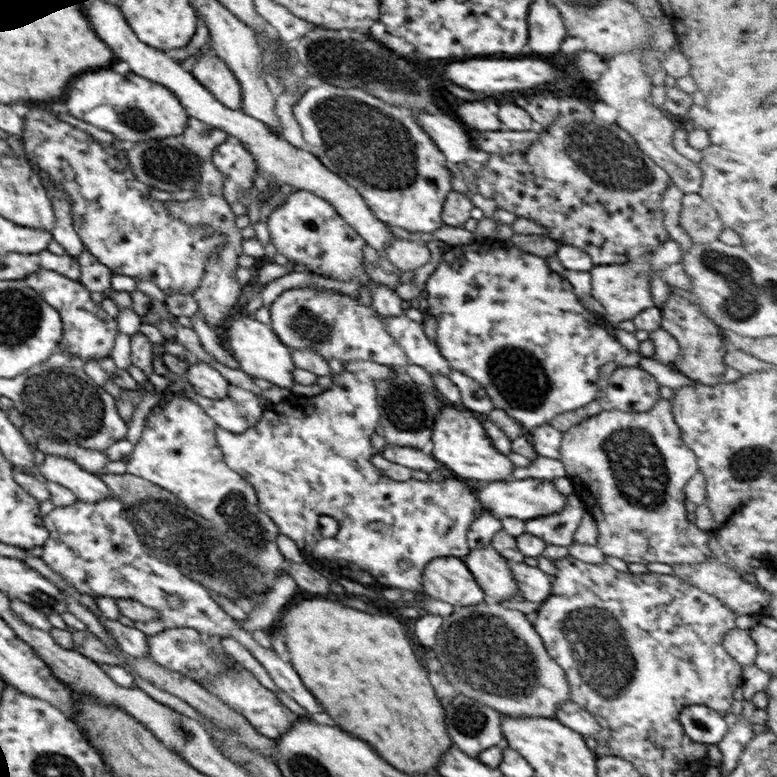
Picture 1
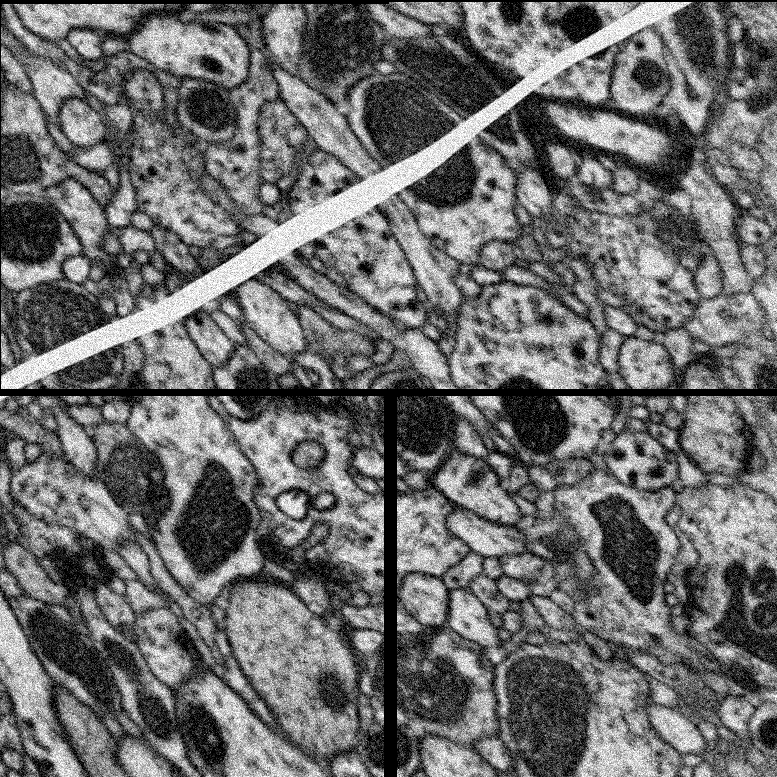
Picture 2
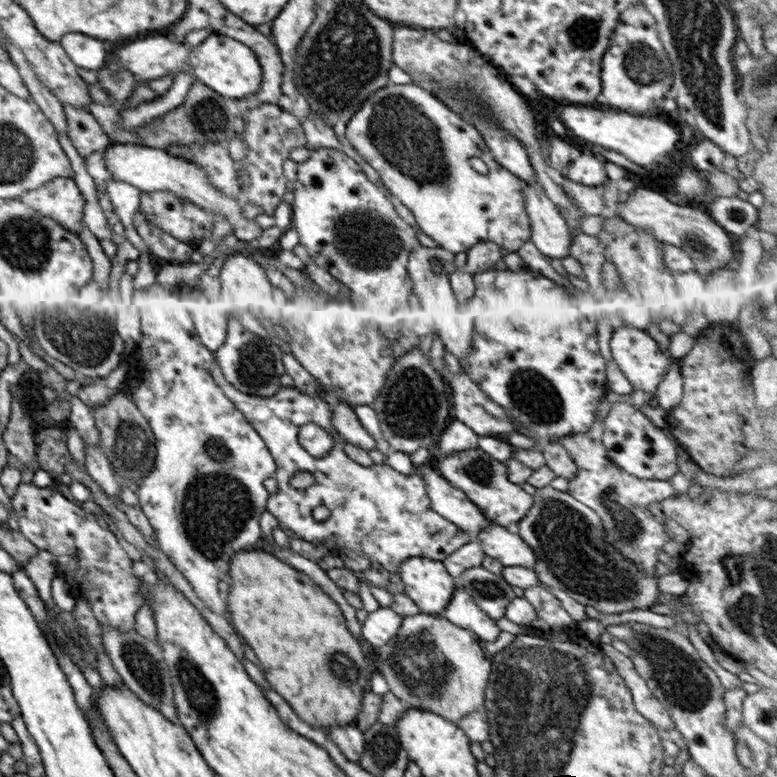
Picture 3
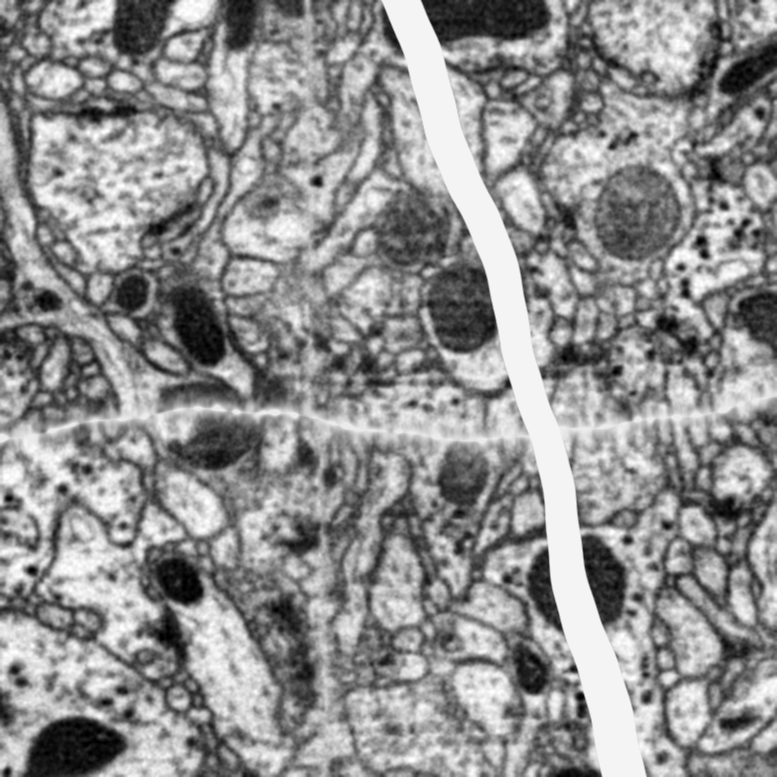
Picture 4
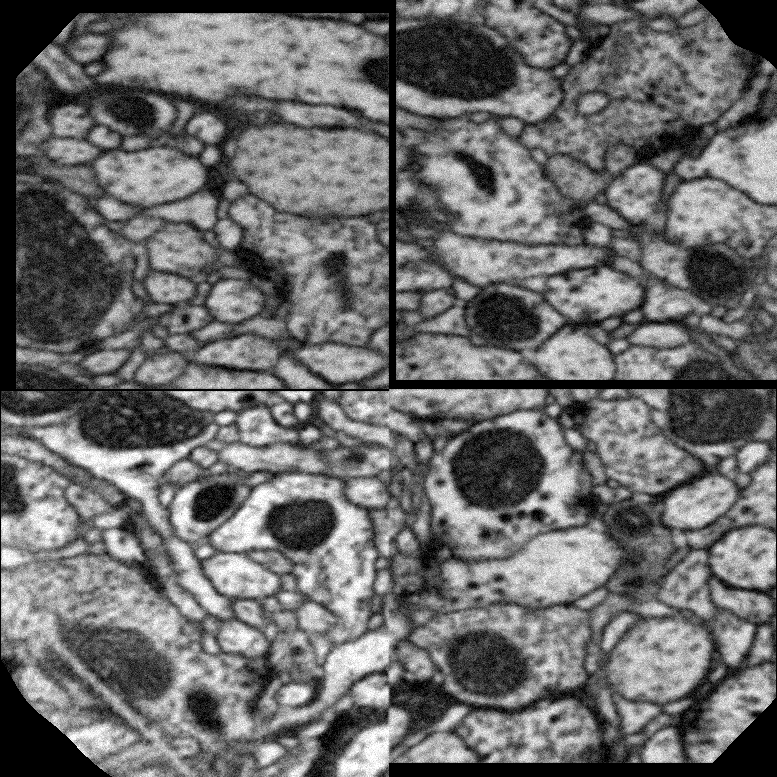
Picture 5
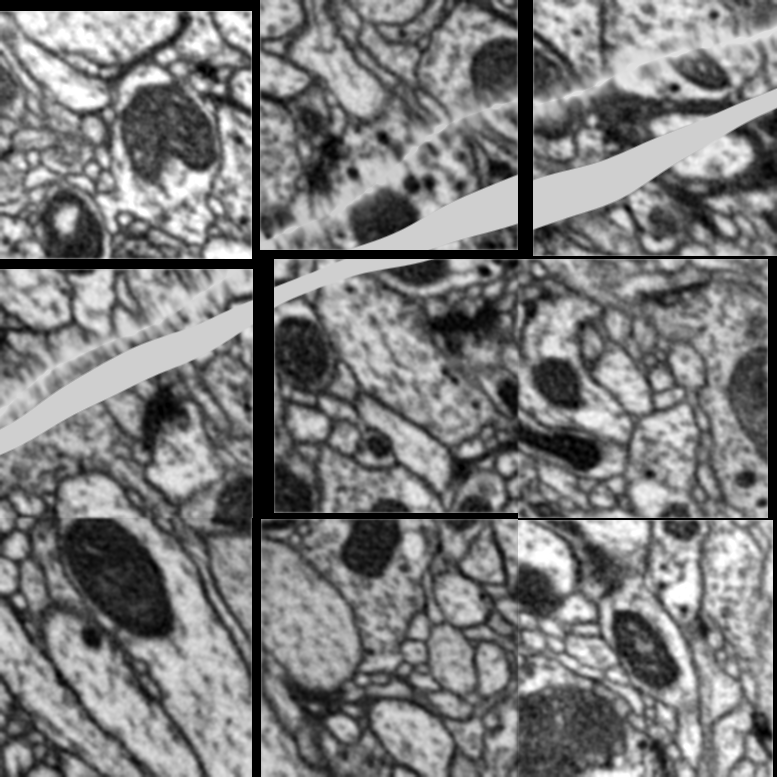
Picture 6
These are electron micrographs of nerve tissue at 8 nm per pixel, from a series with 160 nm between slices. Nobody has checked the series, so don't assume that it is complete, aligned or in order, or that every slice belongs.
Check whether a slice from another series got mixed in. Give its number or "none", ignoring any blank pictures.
4

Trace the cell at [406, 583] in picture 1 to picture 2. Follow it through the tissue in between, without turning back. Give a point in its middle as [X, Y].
[372, 538]

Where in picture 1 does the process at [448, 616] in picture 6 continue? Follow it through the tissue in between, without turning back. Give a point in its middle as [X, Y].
[449, 579]

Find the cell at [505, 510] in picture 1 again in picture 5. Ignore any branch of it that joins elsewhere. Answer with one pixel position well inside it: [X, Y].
[336, 365]

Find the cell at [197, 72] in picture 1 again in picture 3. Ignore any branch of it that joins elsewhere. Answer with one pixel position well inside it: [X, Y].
[289, 27]

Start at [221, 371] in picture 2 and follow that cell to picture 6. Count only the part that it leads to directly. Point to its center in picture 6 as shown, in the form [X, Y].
[304, 355]

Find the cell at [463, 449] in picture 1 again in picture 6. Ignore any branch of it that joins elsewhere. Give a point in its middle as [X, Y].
[538, 568]

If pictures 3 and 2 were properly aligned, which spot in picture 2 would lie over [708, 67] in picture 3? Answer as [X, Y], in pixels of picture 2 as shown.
[720, 78]

